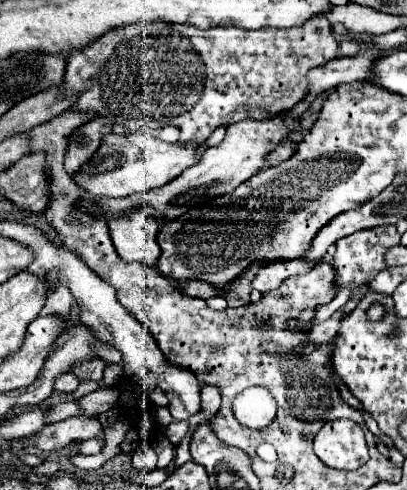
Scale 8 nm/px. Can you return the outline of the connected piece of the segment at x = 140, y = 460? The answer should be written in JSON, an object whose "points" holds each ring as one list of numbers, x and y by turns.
{"points":[[142,447,134,453,132,465,136,471,154,471,156,469,156,453,152,447]]}

